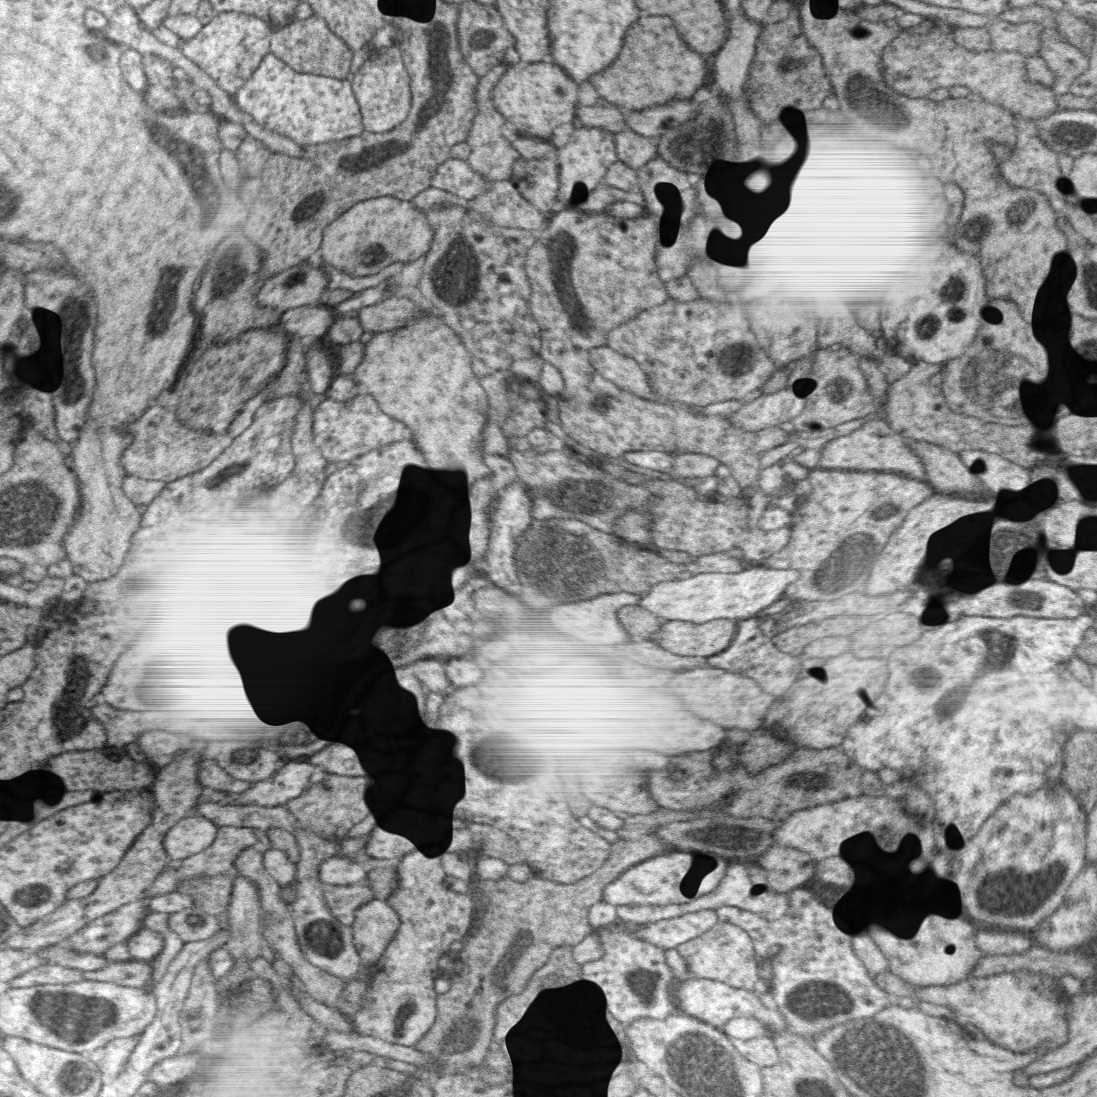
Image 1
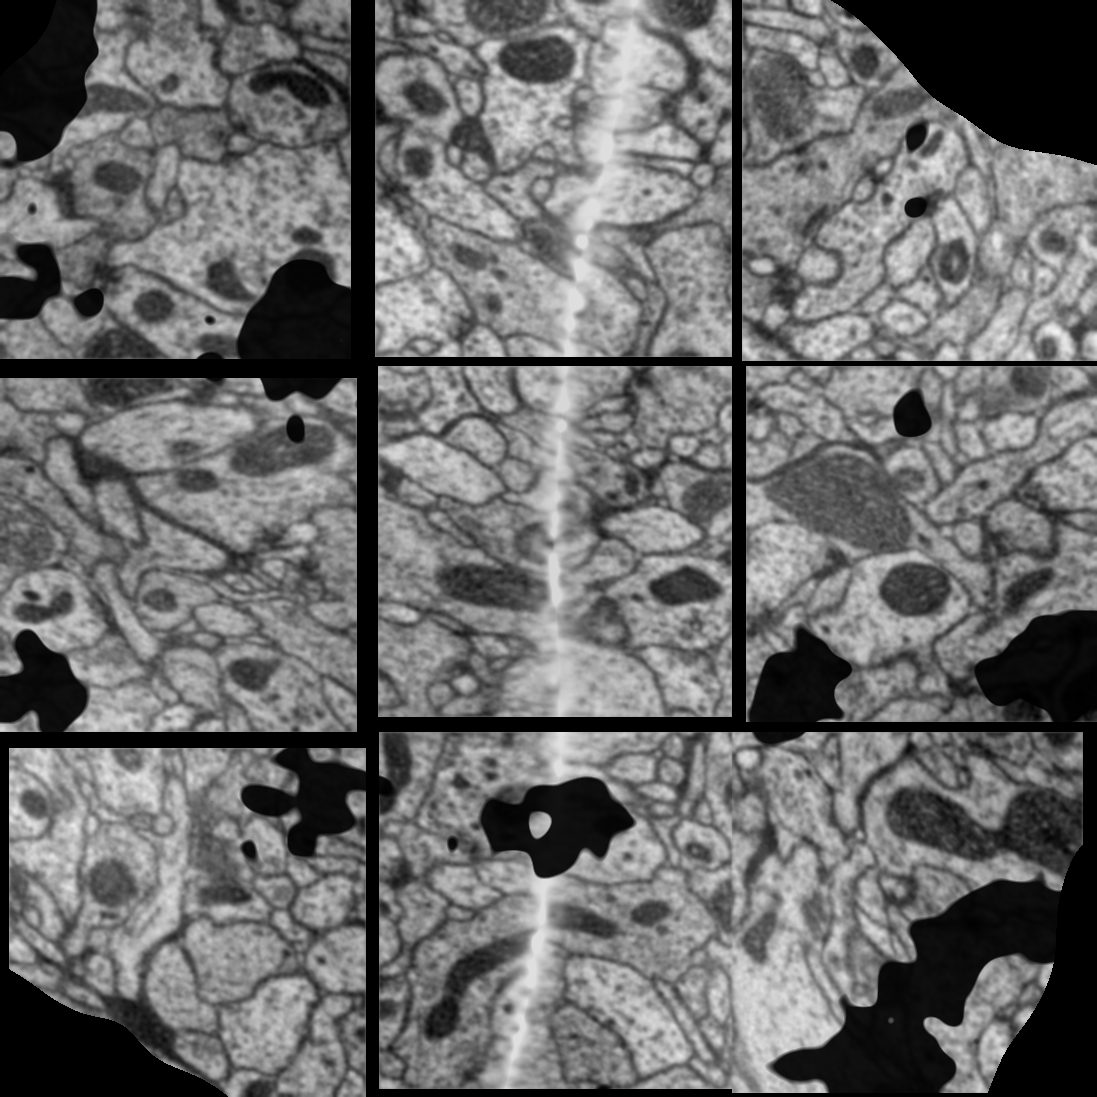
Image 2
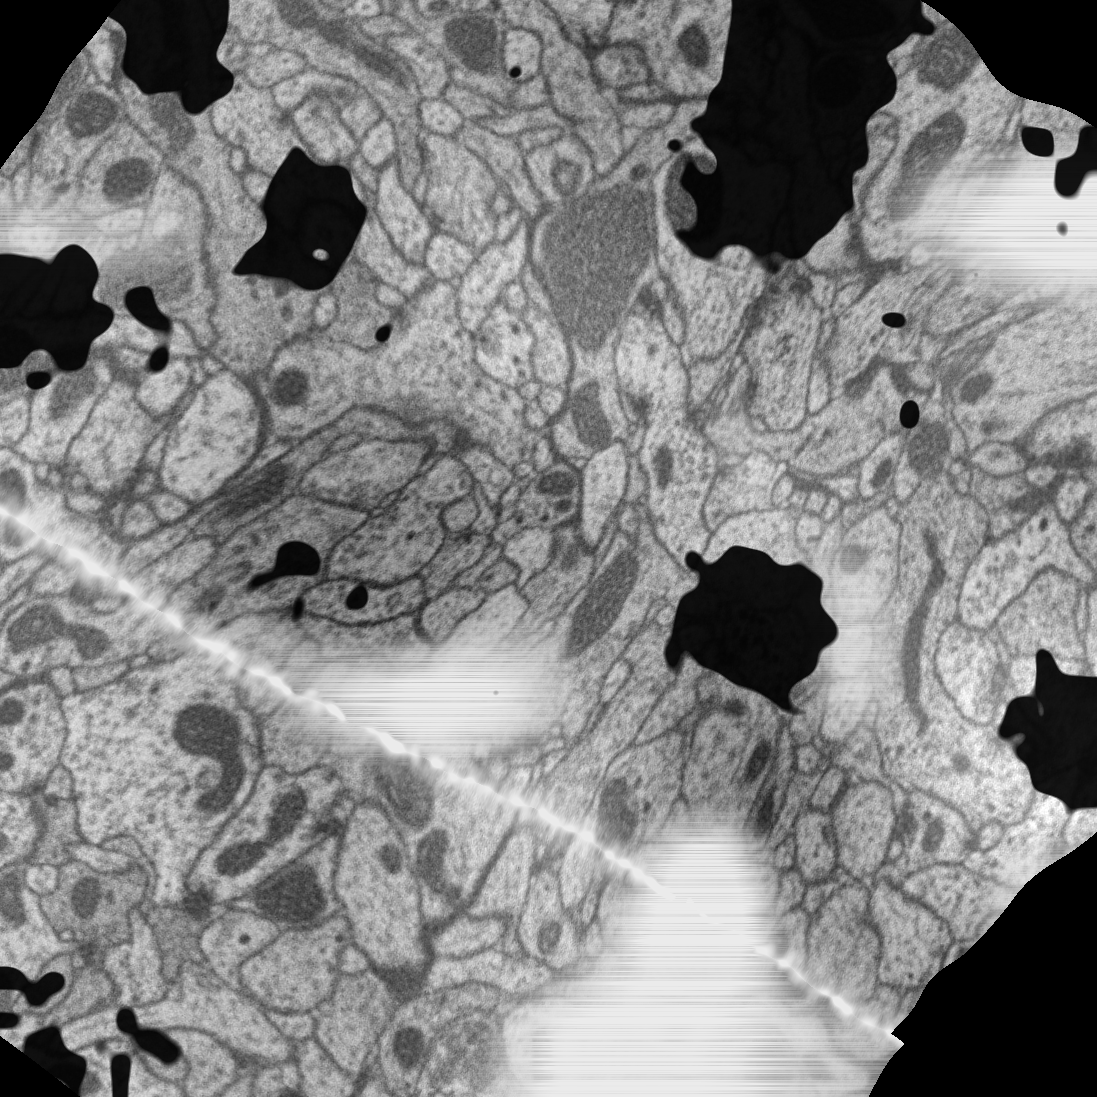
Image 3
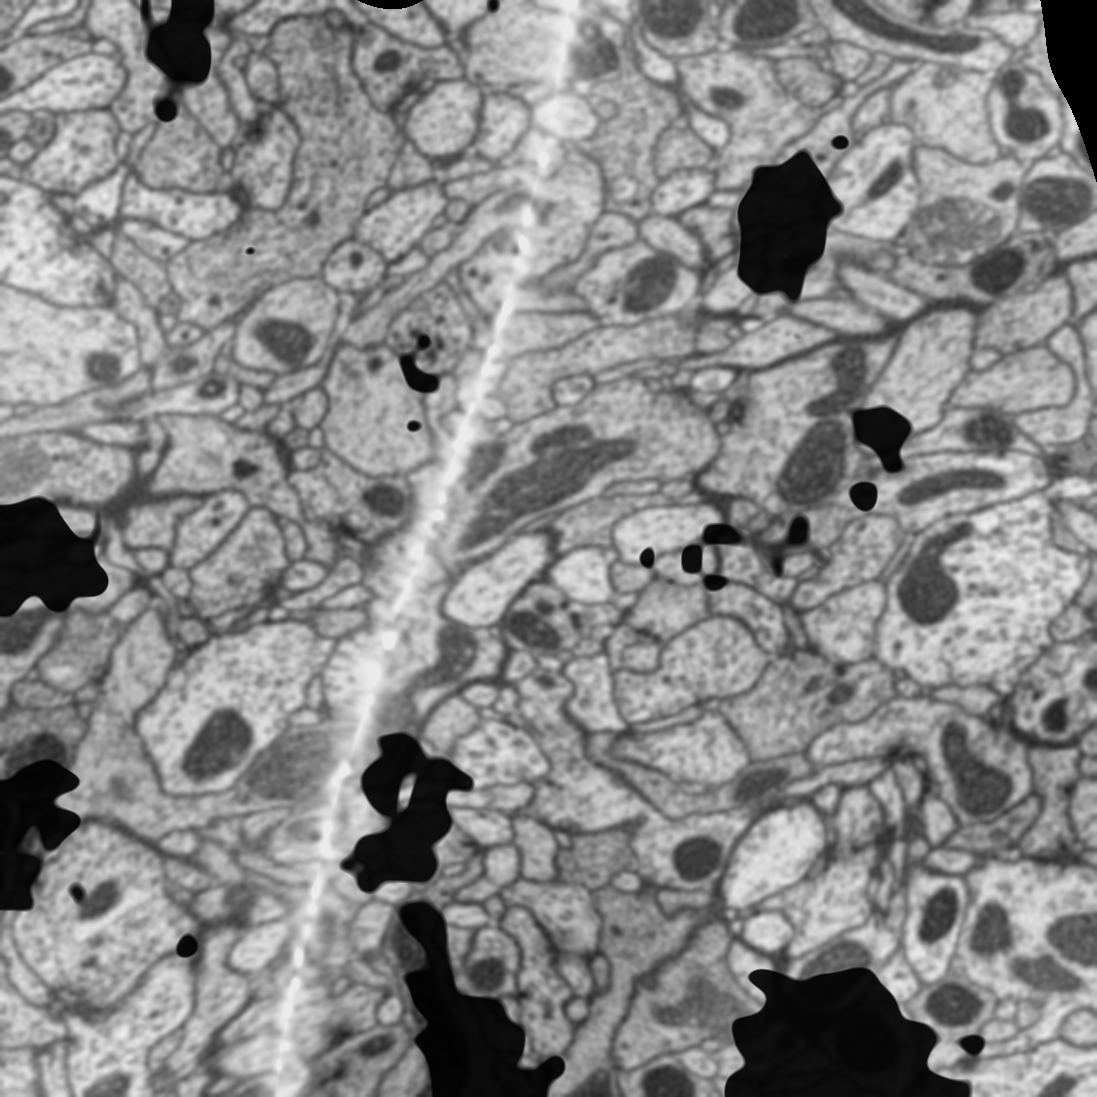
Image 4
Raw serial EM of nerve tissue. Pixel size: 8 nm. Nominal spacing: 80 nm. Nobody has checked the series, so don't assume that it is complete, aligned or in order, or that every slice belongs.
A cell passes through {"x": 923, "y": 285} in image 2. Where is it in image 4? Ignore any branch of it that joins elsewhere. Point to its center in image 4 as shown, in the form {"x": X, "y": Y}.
{"x": 455, "y": 941}

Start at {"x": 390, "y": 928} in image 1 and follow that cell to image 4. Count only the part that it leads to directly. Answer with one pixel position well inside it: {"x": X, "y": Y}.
{"x": 491, "y": 971}

